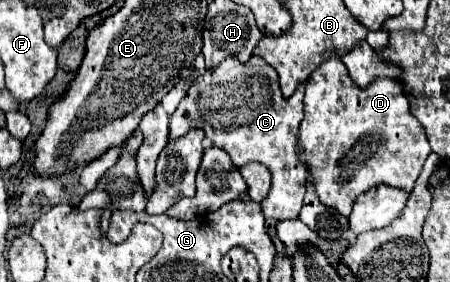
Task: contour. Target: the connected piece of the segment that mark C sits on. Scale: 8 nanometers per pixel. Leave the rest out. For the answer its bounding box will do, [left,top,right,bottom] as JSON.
[170,56,306,218]

